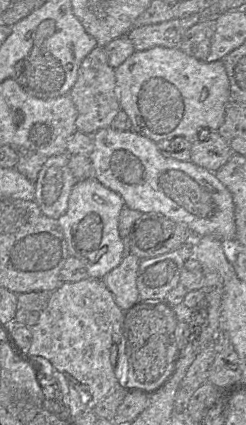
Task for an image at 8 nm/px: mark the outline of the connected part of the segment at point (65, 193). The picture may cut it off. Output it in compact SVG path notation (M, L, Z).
M69 154L48 157L35 183L35 201L48 217L59 219L67 210L77 179L69 168Z

